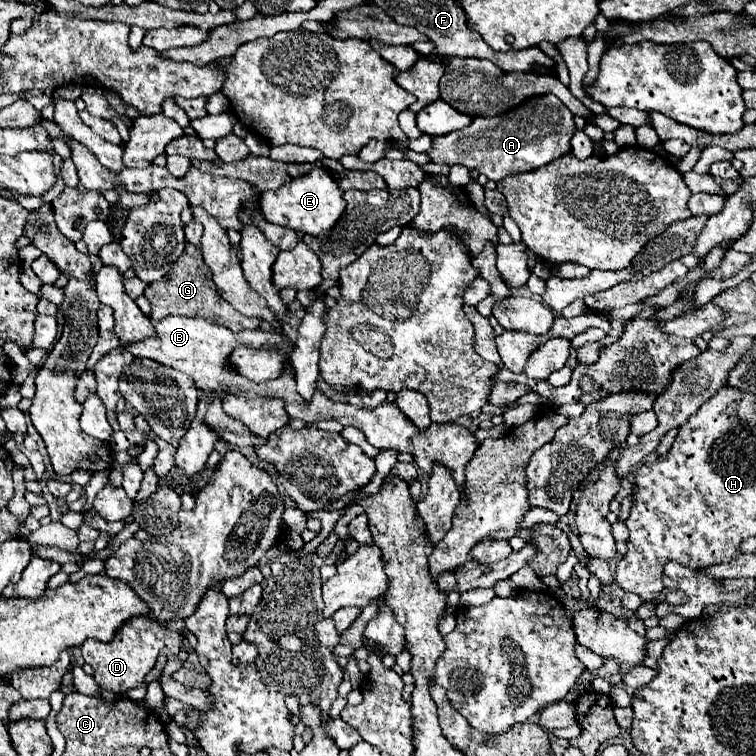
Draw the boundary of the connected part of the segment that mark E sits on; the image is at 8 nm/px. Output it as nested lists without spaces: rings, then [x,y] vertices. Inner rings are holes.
[[[312,169],[304,177],[294,179],[288,185],[282,185],[278,191],[264,191],[260,197],[260,209],[270,223],[290,227],[298,233],[322,235],[330,233],[332,225],[336,225],[342,217],[346,205],[342,195],[344,191],[334,183],[334,179],[328,173],[324,173],[324,169]]]

